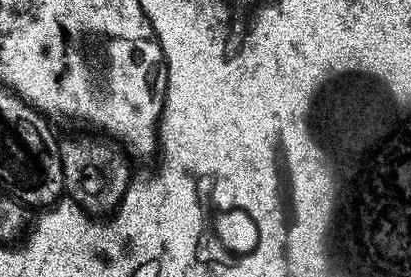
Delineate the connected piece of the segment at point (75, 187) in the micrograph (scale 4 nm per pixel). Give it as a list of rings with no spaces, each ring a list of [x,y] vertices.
[[[73,136],[60,141],[63,182],[68,199],[74,200],[90,216],[105,218],[116,212],[123,194],[129,189],[131,160],[114,141],[93,136]]]

